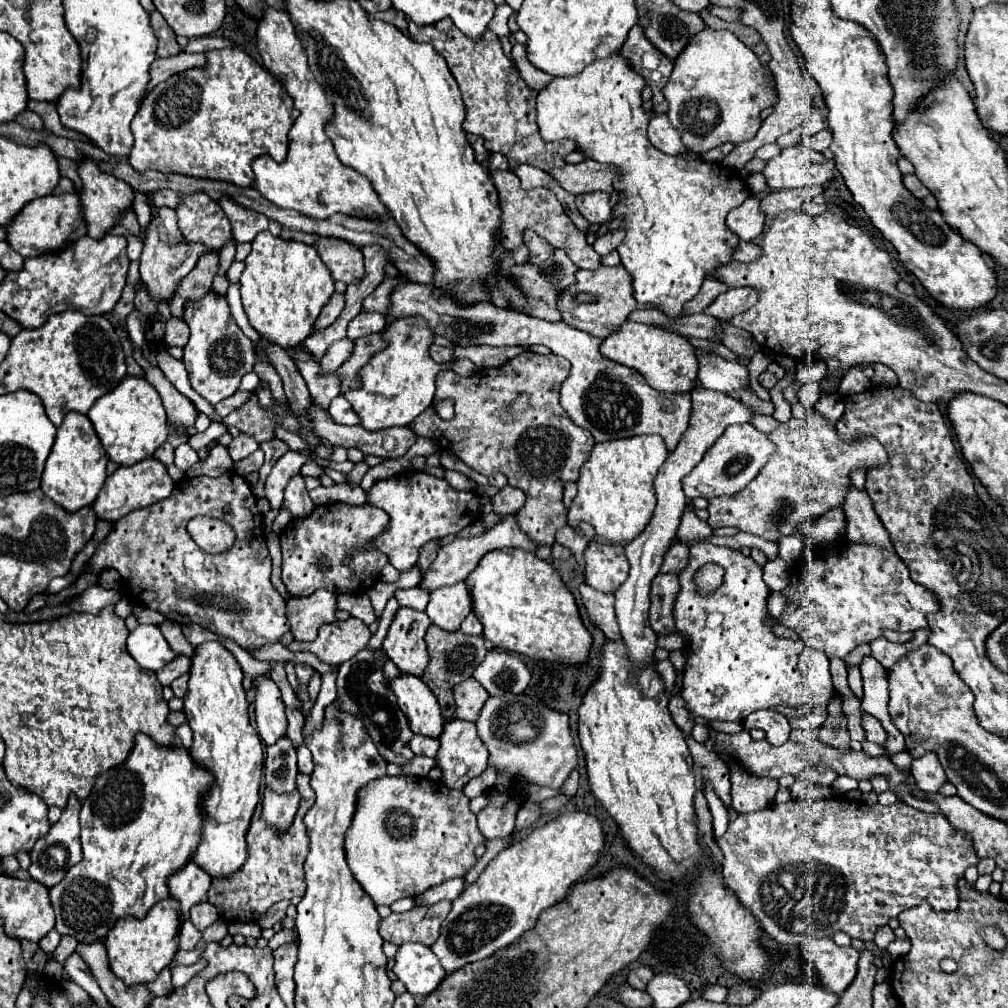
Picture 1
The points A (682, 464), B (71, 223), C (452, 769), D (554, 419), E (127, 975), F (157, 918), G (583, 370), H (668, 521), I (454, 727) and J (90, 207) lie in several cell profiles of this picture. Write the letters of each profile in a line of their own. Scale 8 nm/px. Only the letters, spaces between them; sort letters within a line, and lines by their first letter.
A H
B
C I
D
E F
G
J

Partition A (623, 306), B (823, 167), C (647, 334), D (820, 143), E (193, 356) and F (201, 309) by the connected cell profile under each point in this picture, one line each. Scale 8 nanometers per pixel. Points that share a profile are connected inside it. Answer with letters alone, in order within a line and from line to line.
A
B
C
D
E F

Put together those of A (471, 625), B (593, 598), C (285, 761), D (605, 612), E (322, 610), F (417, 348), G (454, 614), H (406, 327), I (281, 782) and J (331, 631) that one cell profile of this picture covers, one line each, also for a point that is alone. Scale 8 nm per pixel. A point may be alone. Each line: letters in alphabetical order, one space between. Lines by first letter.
A
B D
C I
E
F H
G
J

